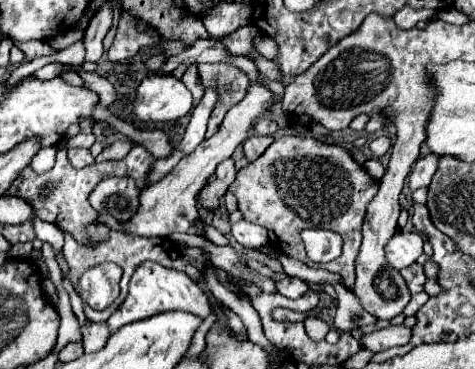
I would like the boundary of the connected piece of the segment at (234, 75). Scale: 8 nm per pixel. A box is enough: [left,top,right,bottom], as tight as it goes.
[197,62,249,138]

